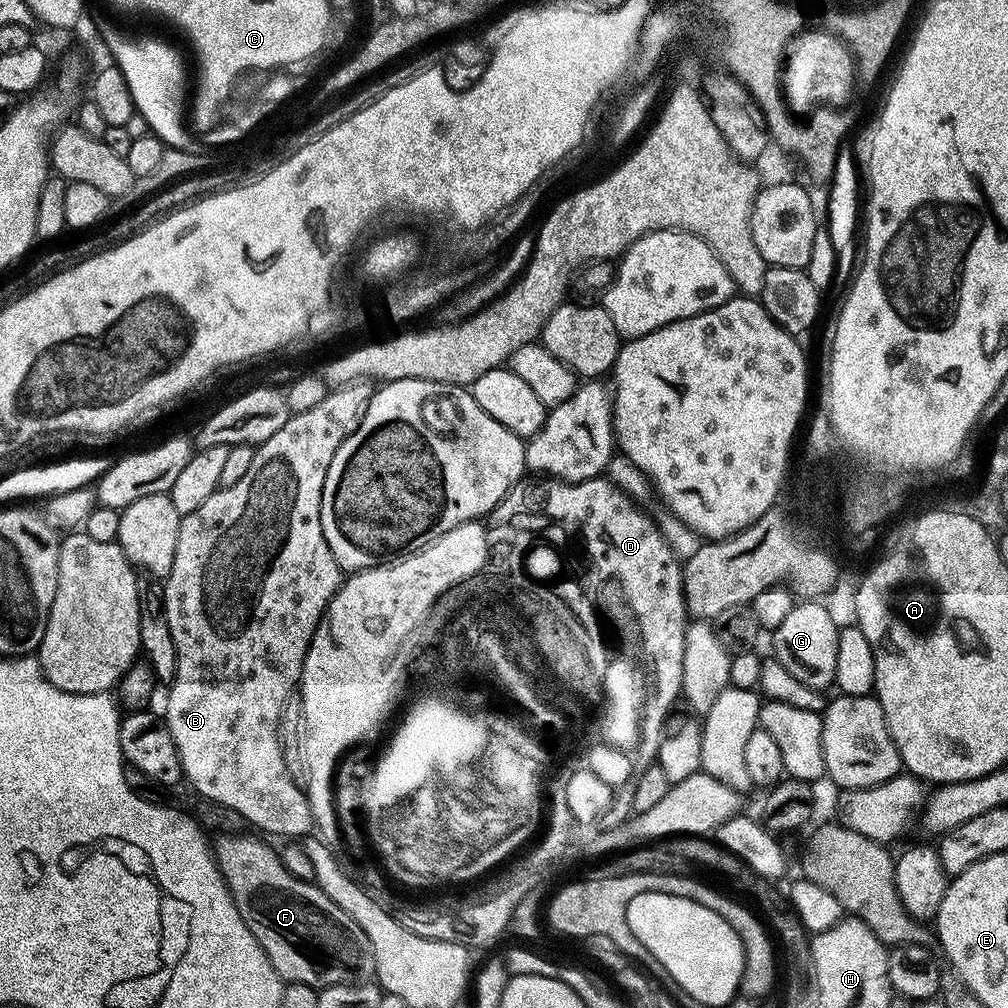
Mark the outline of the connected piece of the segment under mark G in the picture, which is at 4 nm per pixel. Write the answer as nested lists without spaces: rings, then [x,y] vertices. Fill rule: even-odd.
[[[796,602],[793,603],[790,614],[782,621],[782,626],[778,626],[772,633],[772,648],[774,658],[778,663],[786,668],[806,687],[819,690],[826,689],[827,684],[831,685],[835,681],[834,666],[838,666],[838,634],[840,628],[836,620],[820,605],[820,602]]]

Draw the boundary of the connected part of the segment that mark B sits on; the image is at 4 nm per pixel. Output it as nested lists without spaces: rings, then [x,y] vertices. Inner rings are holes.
[[[368,382],[343,384],[340,388],[331,389],[322,398],[322,402],[318,402],[305,413],[289,415],[286,426],[282,426],[278,434],[274,434],[266,443],[256,448],[254,462],[250,462],[250,470],[246,470],[245,476],[240,481],[234,482],[234,486],[229,488],[217,488],[214,494],[210,494],[210,498],[206,498],[206,502],[202,502],[202,506],[198,506],[198,510],[180,517],[178,546],[174,546],[174,566],[162,584],[163,614],[170,634],[174,638],[174,646],[178,654],[178,670],[174,674],[174,682],[167,689],[168,705],[162,711],[162,717],[174,740],[174,746],[177,747],[183,779],[192,783],[192,788],[198,795],[213,800],[220,808],[229,808],[240,817],[245,825],[253,824],[254,827],[261,828],[261,830],[256,829],[261,833],[269,832],[269,834],[264,833],[269,837],[304,838],[311,833],[308,831],[313,831],[314,828],[312,811],[308,805],[305,789],[301,785],[300,788],[296,785],[296,780],[288,773],[288,764],[284,761],[284,748],[280,745],[282,743],[280,715],[284,709],[284,703],[297,691],[300,675],[306,662],[306,650],[310,646],[314,630],[342,583],[340,564],[334,558],[326,542],[326,534],[322,534],[320,507],[322,506],[322,486],[326,482],[326,470],[330,470],[330,462],[338,446],[342,446],[342,442],[346,442],[346,438],[354,434],[354,430],[360,425],[364,410],[368,407],[369,400],[372,399],[373,391],[373,385]]]

